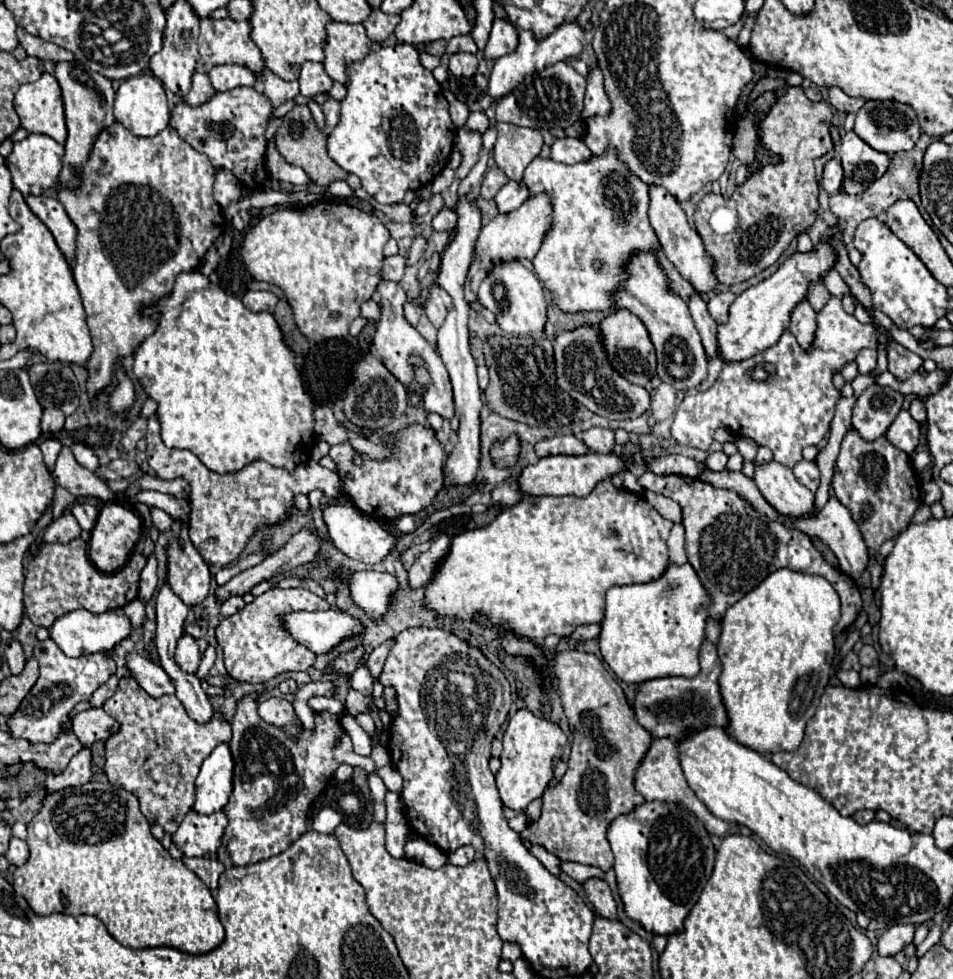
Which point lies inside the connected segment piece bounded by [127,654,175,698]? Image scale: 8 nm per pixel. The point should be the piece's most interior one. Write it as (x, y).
(154, 679)

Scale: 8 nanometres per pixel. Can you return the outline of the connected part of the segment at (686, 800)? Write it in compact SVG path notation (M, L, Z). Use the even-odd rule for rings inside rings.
M653 738L649 750L645 752L637 772L635 772L635 790L643 794L645 800L661 800L661 802L675 802L687 810L691 810L707 828L709 834L717 834L717 836L725 836L729 830L729 822L715 818L705 804L701 804L701 800L697 800L697 796L693 796L693 790L689 788L683 772L681 772L681 764L677 764L677 744L671 738Z

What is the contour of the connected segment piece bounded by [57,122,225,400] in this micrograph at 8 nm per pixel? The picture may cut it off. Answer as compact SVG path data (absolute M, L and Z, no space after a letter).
M113 122L97 136L93 152L83 168L81 186L57 194L77 226L77 264L73 266L73 276L93 338L93 354L85 364L89 400L111 384L117 360L131 356L141 342L155 332L157 318L143 318L139 314L141 308L167 296L173 290L177 274L195 270L223 232L225 218L221 210L219 222L219 204L211 194L213 180L215 168L209 164L209 158L181 140L173 126L167 126L151 138L141 138L131 134L123 124Z

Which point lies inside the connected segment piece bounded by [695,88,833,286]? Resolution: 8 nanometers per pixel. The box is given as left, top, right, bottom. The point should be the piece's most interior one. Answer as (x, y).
(779, 201)

